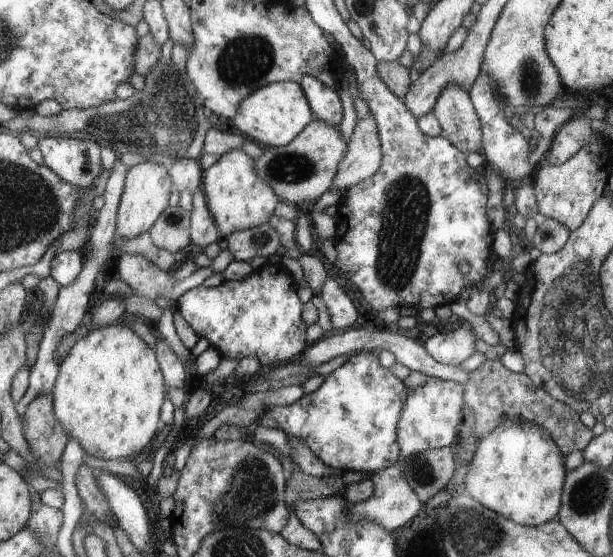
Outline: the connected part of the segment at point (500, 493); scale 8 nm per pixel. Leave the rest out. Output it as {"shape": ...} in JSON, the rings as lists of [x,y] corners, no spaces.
{"shape":[[[520,418],[503,420],[502,424],[500,424],[500,426],[496,426],[491,434],[488,434],[486,438],[480,440],[476,454],[474,454],[473,460],[470,464],[468,476],[466,476],[466,494],[473,500],[476,500],[479,504],[482,504],[485,508],[496,512],[496,514],[506,516],[508,520],[512,520],[512,522],[516,522],[516,524],[522,524],[523,526],[541,526],[542,524],[553,520],[560,512],[562,490],[564,488],[564,482],[568,472],[564,466],[565,460],[566,457],[562,456],[560,448],[558,448],[558,446],[556,446],[556,442],[552,440],[552,436],[550,436],[550,434],[548,434],[542,426],[532,424],[532,422],[526,422],[526,420],[522,421]]]}

